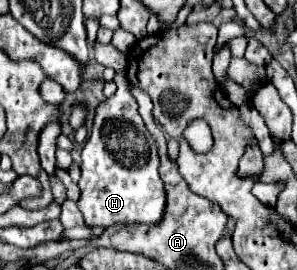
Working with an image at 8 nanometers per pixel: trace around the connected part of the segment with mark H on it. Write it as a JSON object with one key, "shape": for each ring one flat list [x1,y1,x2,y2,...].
{"shape":[[116,73,114,77,118,89,112,97,102,101,96,107,92,131,84,143,82,149,82,177,78,181,80,187,80,199,78,209,84,215,86,225,90,227,112,227,112,225,156,225,164,217,164,205,166,205,166,191,164,183,160,179,160,157,156,153,156,139,148,133,134,97,128,91,128,81,122,73]]}

